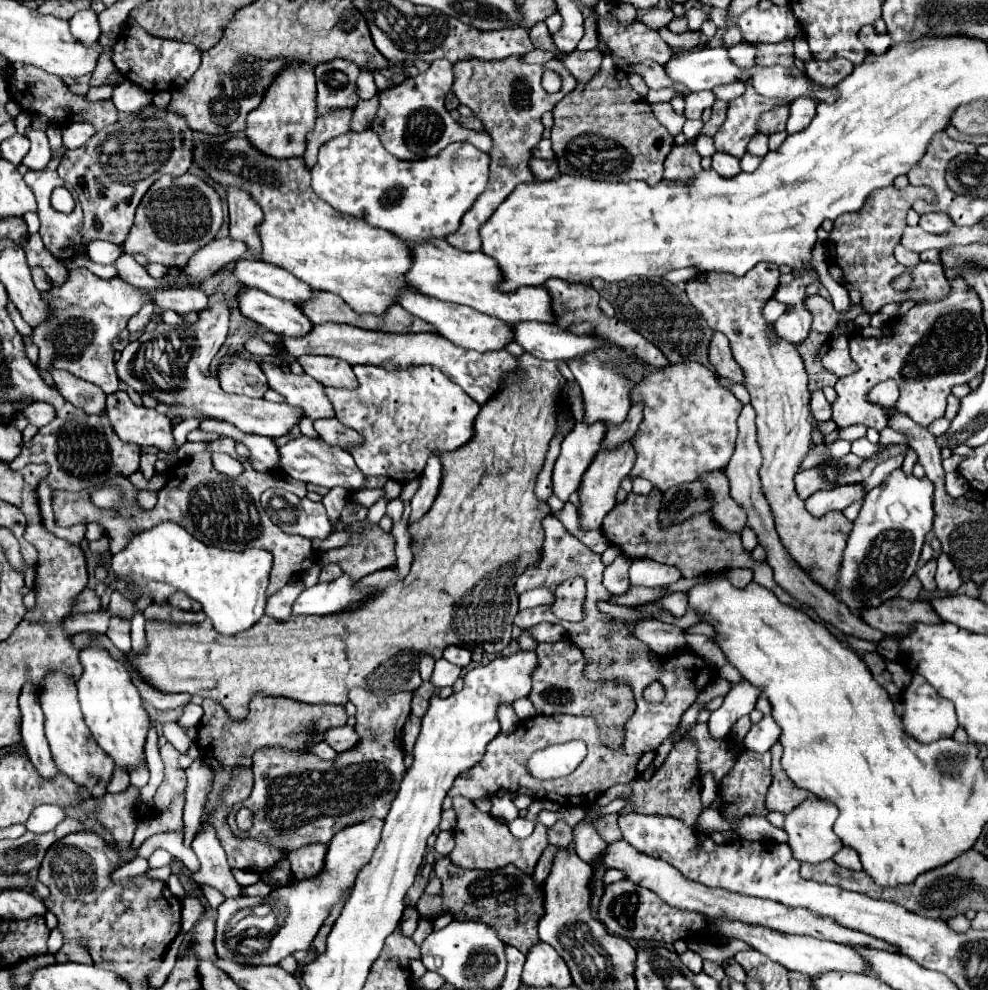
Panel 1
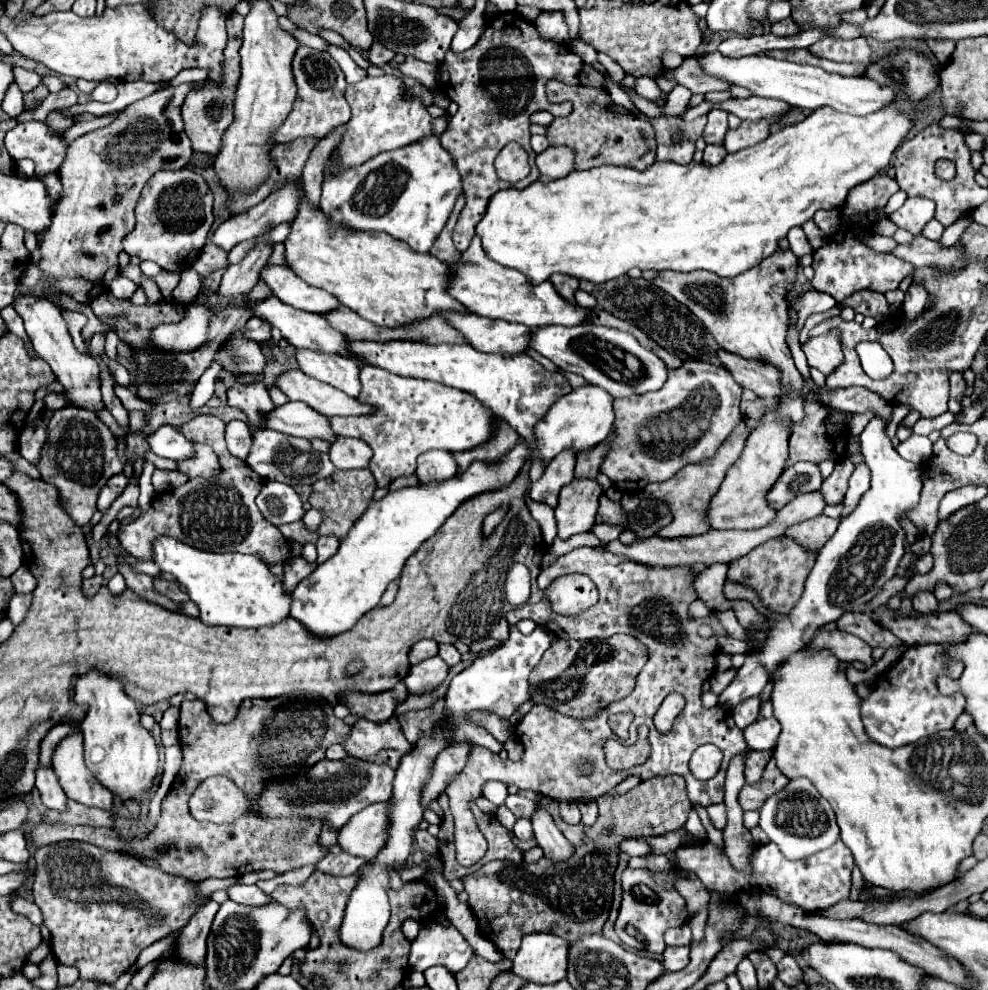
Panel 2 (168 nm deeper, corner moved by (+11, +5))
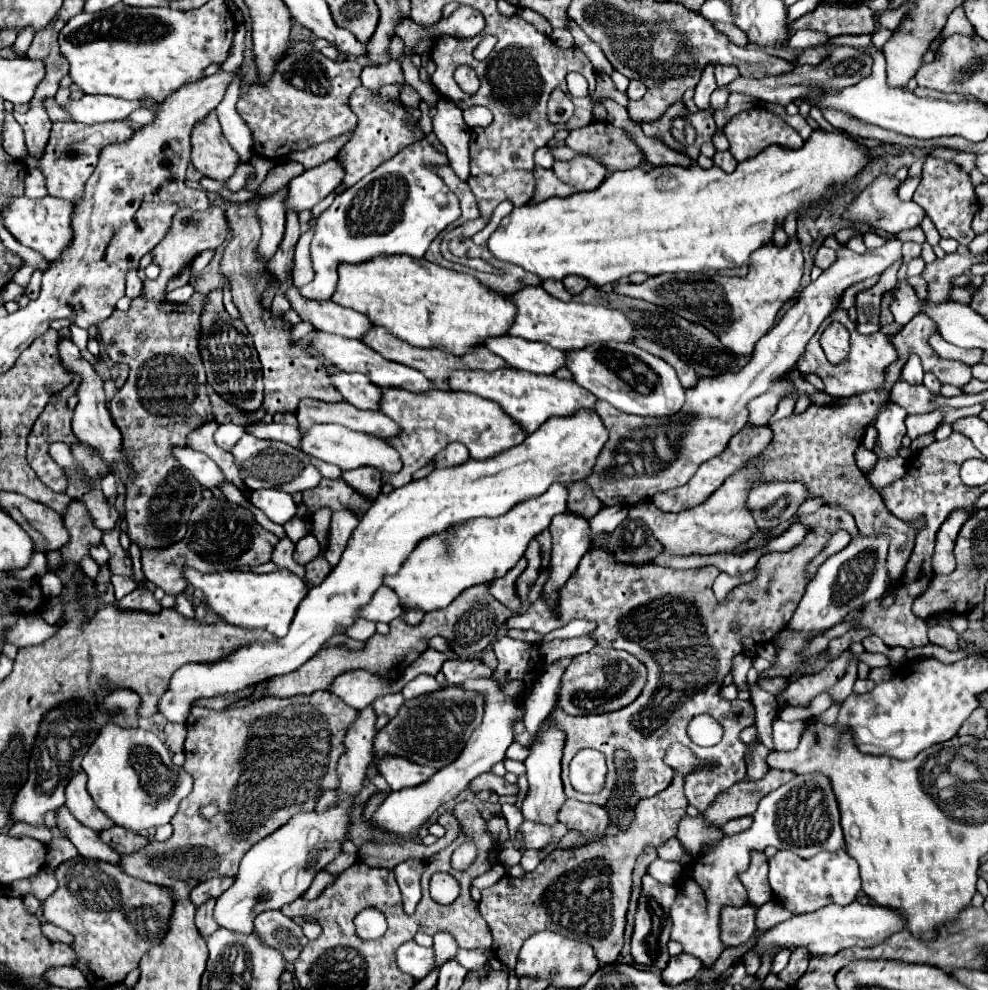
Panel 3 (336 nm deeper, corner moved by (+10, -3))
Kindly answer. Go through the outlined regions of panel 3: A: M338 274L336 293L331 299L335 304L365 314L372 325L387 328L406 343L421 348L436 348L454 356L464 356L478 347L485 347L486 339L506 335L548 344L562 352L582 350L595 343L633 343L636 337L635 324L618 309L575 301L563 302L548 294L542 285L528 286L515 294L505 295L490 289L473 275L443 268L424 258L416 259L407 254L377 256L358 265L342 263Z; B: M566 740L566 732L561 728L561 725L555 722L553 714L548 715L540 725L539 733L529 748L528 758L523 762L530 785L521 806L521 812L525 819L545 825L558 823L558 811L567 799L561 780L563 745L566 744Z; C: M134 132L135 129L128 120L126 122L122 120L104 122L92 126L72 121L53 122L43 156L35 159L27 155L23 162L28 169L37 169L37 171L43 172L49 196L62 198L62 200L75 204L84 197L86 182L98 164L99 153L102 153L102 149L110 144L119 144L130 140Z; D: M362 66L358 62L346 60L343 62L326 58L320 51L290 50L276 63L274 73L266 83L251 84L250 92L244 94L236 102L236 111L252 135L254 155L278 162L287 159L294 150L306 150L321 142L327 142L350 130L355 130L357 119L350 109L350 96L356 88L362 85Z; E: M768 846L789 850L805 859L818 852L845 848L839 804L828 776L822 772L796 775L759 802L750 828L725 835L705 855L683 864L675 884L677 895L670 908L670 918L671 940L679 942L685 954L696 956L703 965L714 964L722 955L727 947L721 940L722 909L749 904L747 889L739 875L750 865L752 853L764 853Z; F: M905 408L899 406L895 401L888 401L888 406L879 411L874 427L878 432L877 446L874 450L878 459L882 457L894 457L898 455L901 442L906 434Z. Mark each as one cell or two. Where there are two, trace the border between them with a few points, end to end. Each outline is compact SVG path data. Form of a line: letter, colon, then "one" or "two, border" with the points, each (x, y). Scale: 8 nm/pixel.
A: two, border (509, 295), (509, 299), (516, 308), (514, 319), (509, 327), (509, 334)
B: one
C: one
D: one
E: one
F: one

